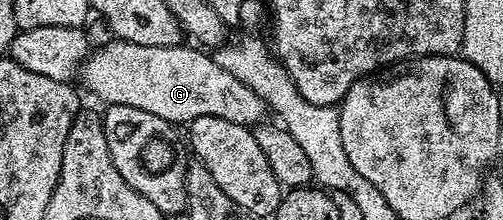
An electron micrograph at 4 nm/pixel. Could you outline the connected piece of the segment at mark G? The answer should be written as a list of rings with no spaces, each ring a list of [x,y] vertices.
[[[111,38],[109,40],[110,41],[104,48],[99,48],[96,52],[94,49],[81,65],[81,80],[83,76],[84,86],[87,87],[97,99],[104,100],[104,105],[110,106],[113,104],[120,104],[121,106],[137,106],[137,110],[149,110],[149,114],[157,114],[157,118],[165,118],[168,122],[176,126],[190,126],[197,118],[209,118],[210,116],[213,118],[225,118],[225,122],[237,122],[238,124],[254,126],[266,117],[263,115],[268,115],[269,109],[267,103],[265,103],[253,89],[249,86],[245,86],[245,82],[241,82],[233,74],[229,74],[229,70],[225,70],[215,61],[214,55],[208,54],[198,47],[190,46],[191,48],[185,48],[186,46],[178,46],[166,48],[165,46],[134,45],[133,42],[118,40],[116,38]]]

